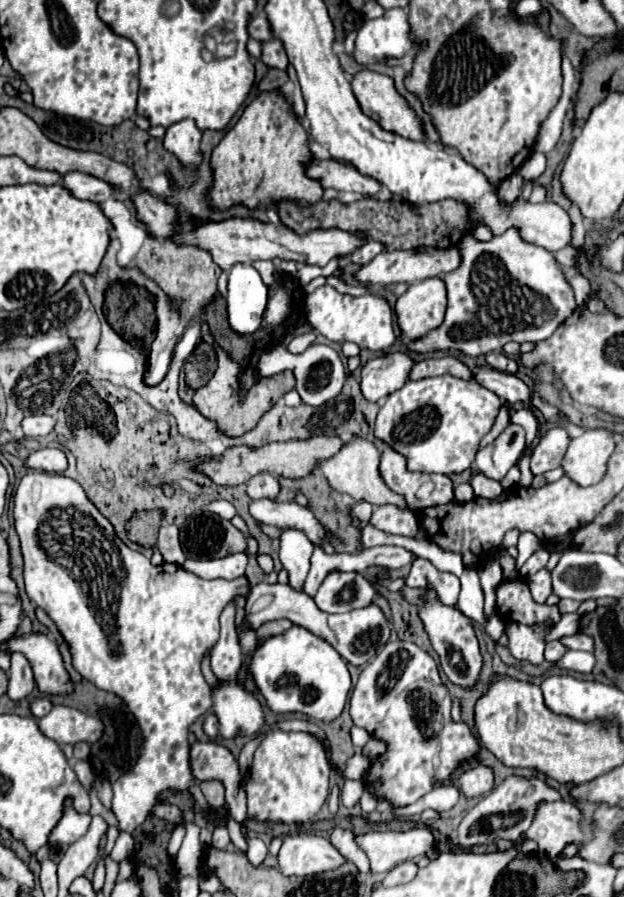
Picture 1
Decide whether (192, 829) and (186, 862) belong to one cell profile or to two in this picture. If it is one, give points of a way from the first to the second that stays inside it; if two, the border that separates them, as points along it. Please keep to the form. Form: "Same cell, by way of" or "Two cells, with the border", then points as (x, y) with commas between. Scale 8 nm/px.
Same cell, by way of (191, 846)

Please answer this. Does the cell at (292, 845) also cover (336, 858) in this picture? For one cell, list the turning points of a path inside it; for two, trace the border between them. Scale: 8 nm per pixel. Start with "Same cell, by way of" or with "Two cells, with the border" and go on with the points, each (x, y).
Same cell, by way of (300, 842), (334, 855)

